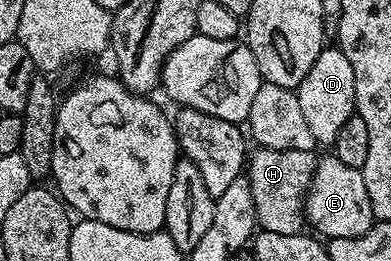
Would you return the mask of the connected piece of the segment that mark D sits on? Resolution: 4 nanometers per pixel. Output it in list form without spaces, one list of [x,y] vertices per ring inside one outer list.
[[[329,44],[319,52],[315,64],[311,64],[311,72],[307,72],[295,93],[299,100],[299,109],[303,111],[303,120],[307,120],[307,128],[311,128],[314,143],[336,143],[343,124],[347,124],[349,117],[355,113],[355,68],[351,66],[351,60],[347,60],[340,46]]]

